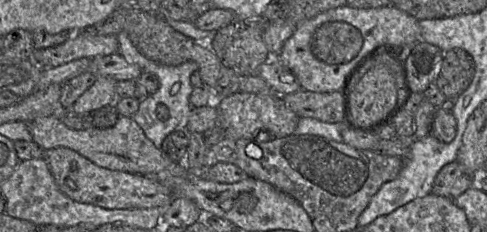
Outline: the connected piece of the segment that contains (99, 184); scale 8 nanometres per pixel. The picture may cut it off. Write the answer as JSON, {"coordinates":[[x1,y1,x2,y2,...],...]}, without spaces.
{"coordinates":[[67,147,44,150,42,157,47,162,59,189,77,202,105,209,166,208,174,197,168,188,151,177,99,167]]}

